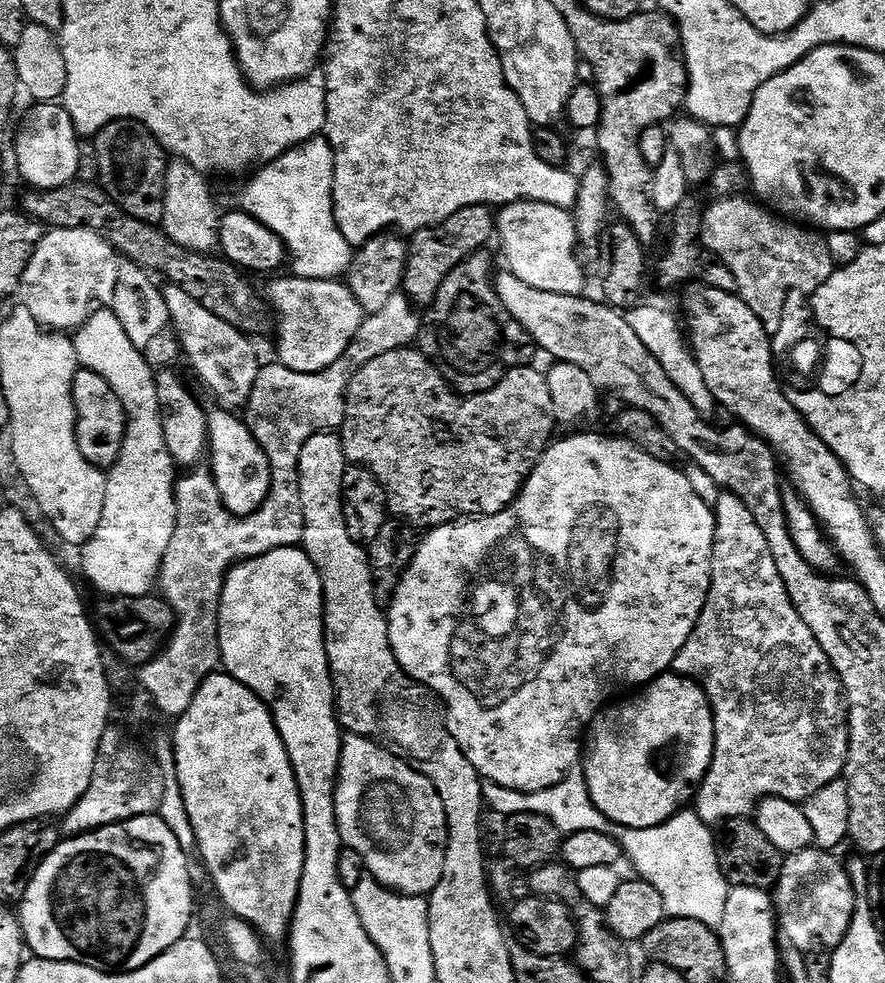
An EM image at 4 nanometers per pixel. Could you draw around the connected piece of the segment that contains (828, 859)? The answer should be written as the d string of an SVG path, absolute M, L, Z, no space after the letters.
M813 846L795 852L785 859L782 874L774 889L774 911L779 931L783 939L792 943L801 952L808 954L813 950L834 950L846 938L846 930L850 930L850 922L856 913L856 891L852 888L852 879L848 876L847 867L839 864L831 851Z

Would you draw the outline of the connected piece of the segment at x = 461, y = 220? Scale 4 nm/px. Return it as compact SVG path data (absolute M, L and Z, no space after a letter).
M487 204L466 206L466 210L458 210L458 214L450 214L446 222L411 233L407 241L408 261L404 271L403 295L416 306L431 304L442 282L446 282L450 270L457 268L467 256L481 251L485 247L484 243L493 239L493 236L494 212Z

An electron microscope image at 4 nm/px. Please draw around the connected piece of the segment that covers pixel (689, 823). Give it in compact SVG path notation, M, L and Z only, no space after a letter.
M577 766L571 772L558 782L558 786L547 788L541 792L515 792L506 786L485 783L484 785L484 803L489 809L501 812L504 818L516 816L520 812L533 812L539 816L550 818L554 826L562 834L570 832L581 832L582 830L594 830L595 832L604 832L620 844L621 853L636 867L635 875L639 879L650 882L654 890L664 899L664 910L669 917L694 918L694 922L702 922L706 926L719 929L722 922L722 913L726 911L726 898L730 891L730 885L727 878L720 869L720 859L716 853L716 836L709 825L702 822L702 818L696 815L692 810L681 810L676 815L671 816L665 824L659 824L653 828L621 828L620 825L612 823L594 806L590 798L590 790L586 786L583 767Z

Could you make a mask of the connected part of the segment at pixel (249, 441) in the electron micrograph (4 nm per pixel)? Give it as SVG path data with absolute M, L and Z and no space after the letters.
M216 406L208 417L208 448L210 449L210 471L220 500L234 516L249 516L258 510L272 485L269 462L262 446L254 438L247 424L235 411Z

